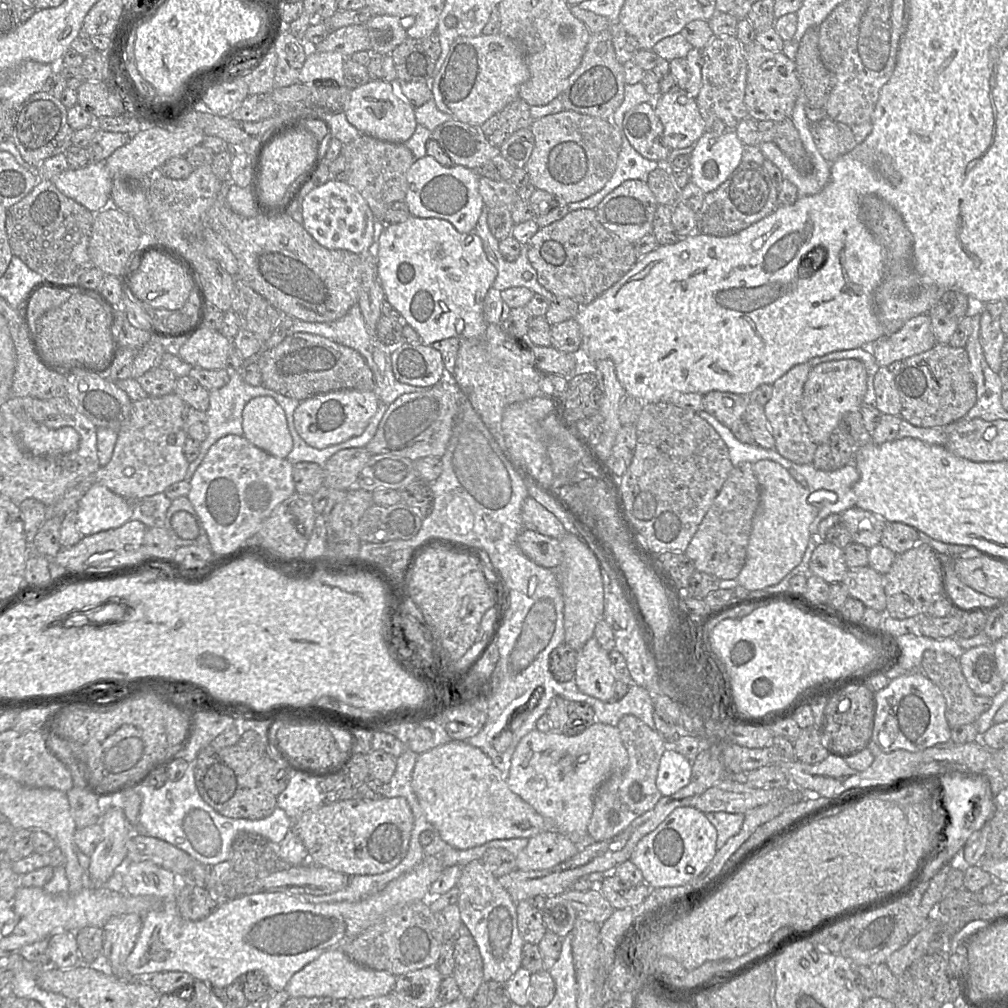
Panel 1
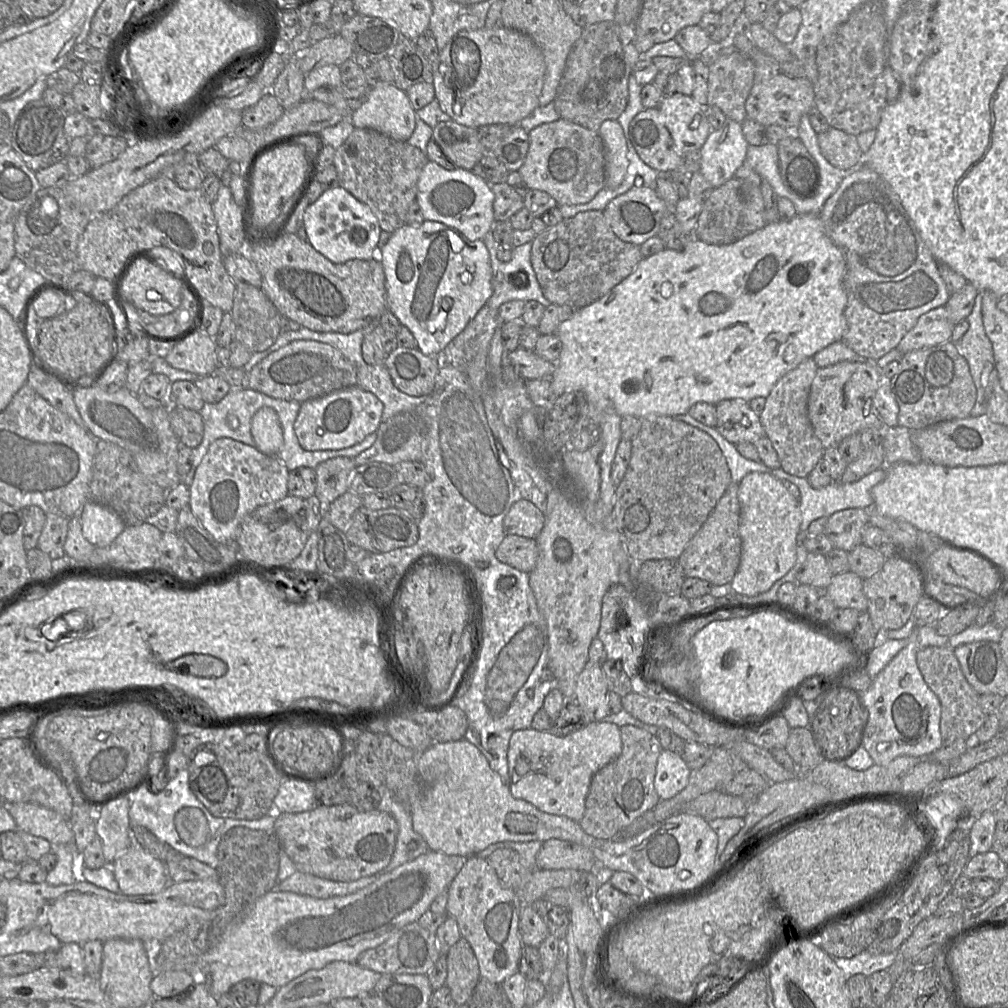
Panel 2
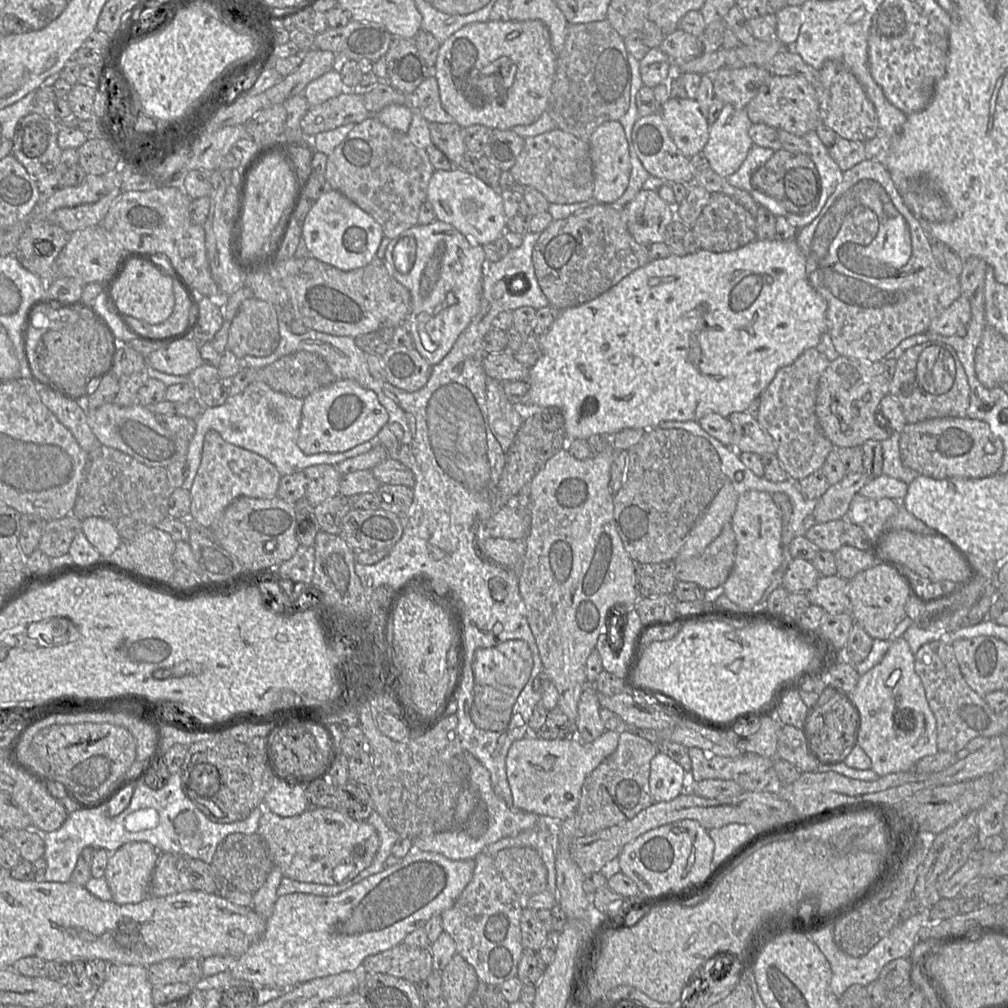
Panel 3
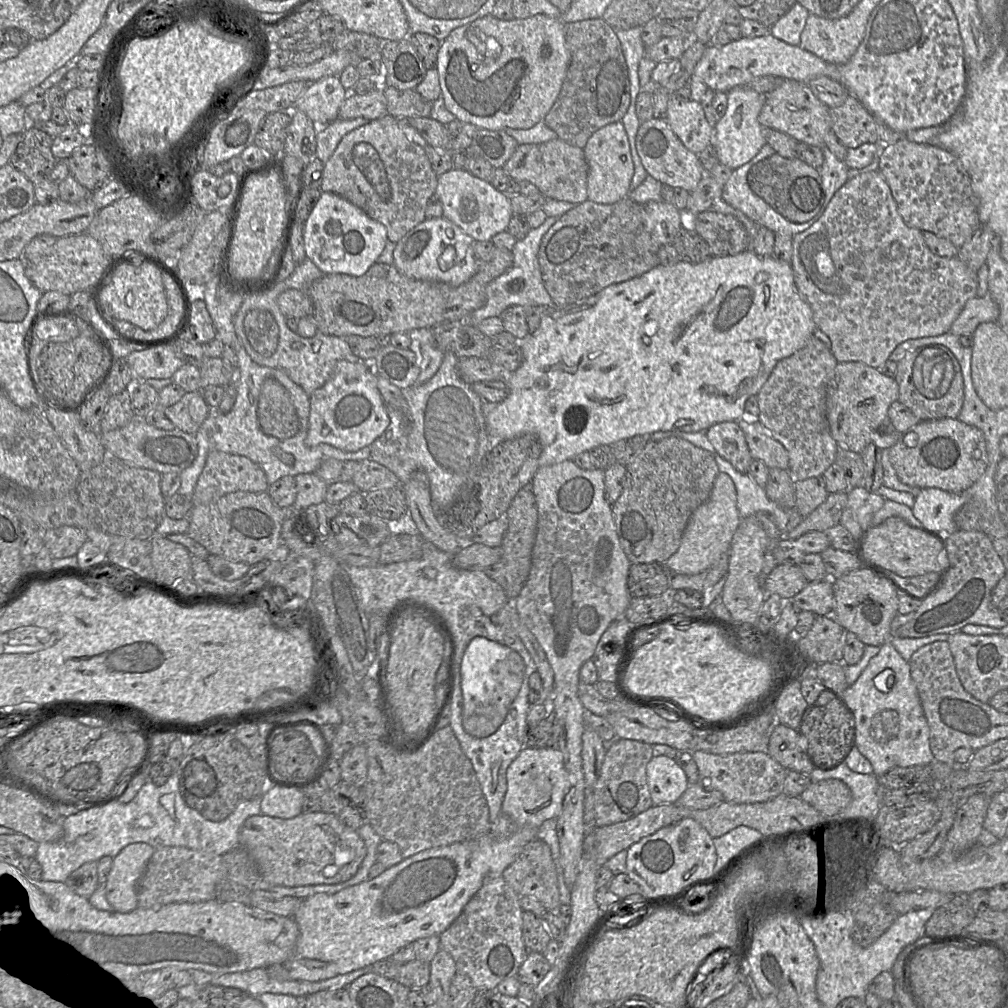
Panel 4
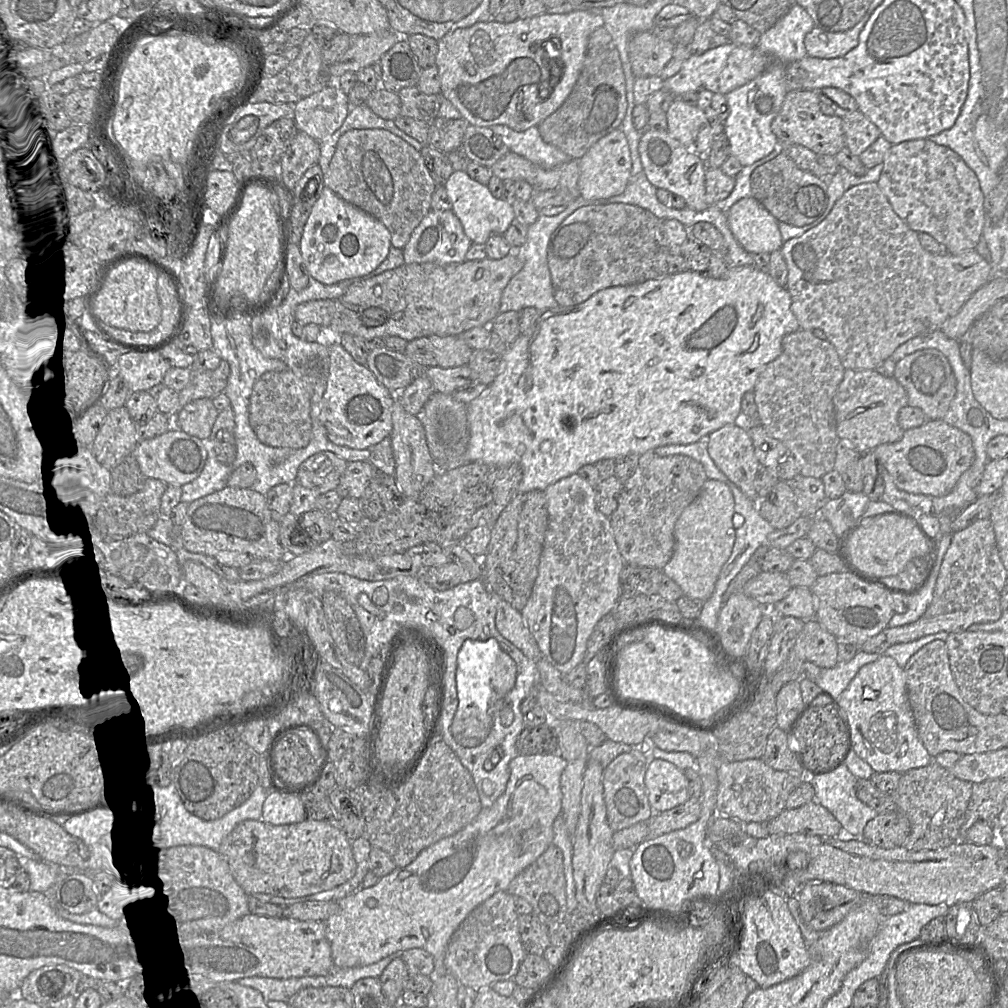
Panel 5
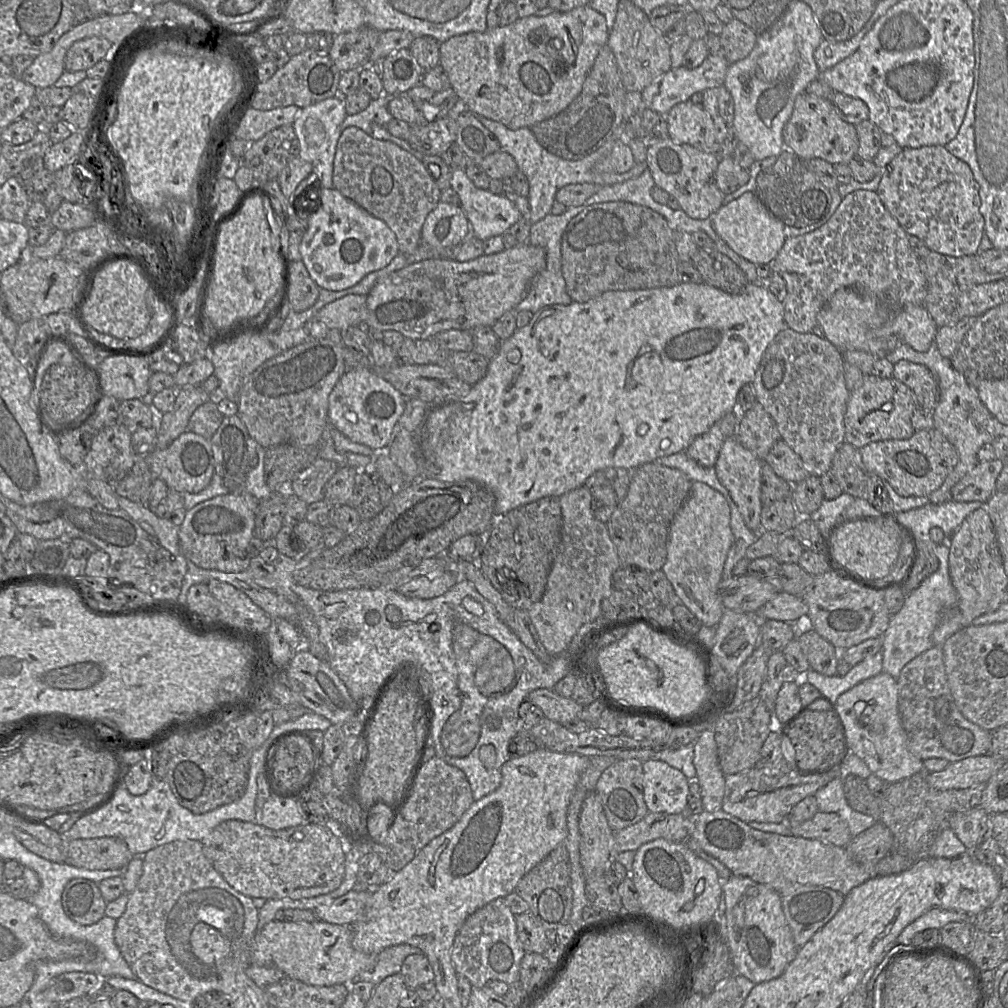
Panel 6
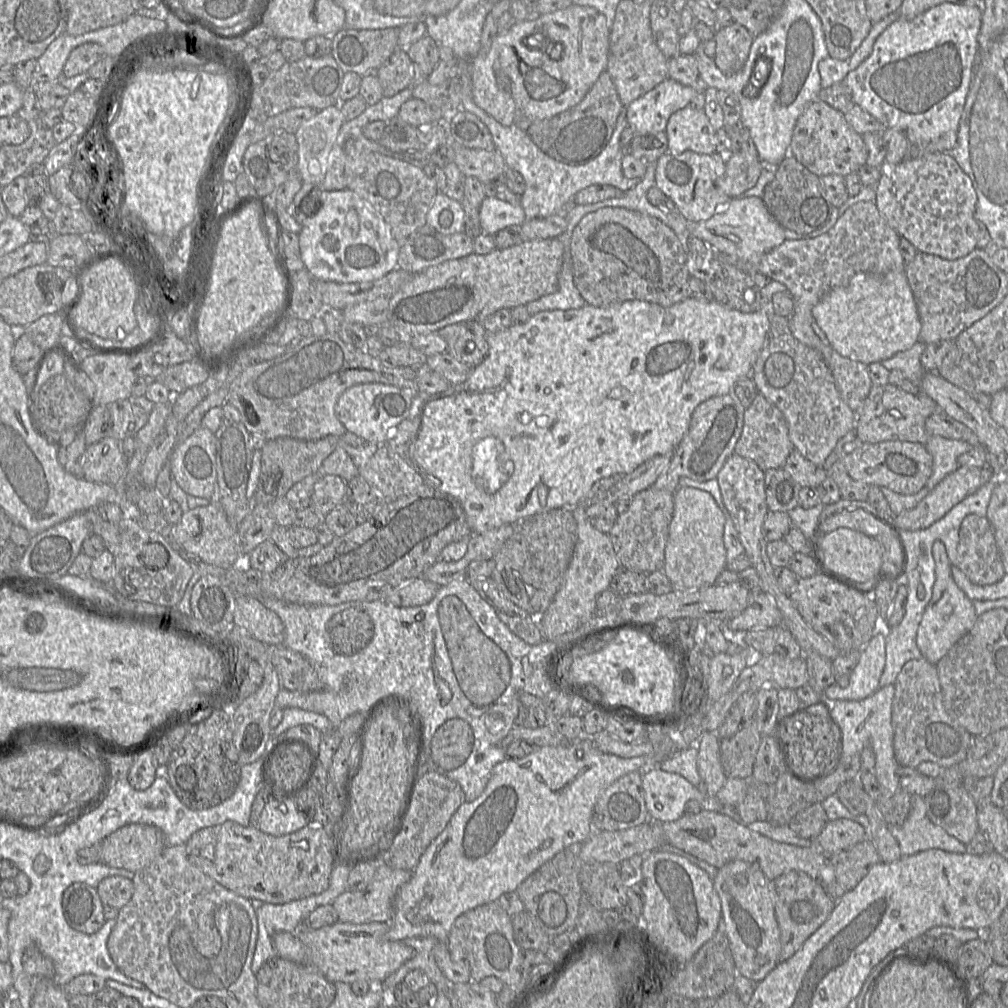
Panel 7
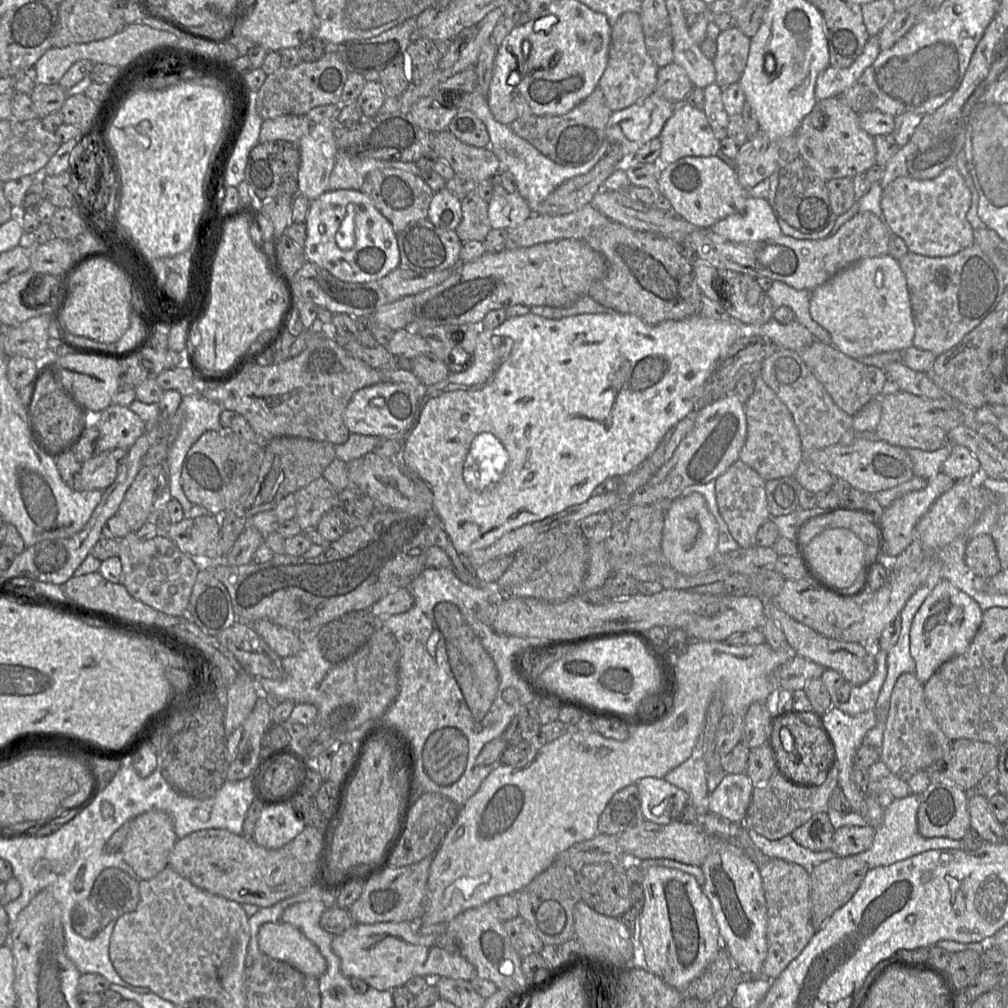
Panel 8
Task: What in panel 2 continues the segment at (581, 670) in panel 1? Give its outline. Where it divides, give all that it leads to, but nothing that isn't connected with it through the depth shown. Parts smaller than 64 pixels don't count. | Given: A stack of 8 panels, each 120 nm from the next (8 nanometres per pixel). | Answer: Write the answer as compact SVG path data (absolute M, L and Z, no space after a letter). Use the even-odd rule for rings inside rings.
M588 660L575 688L575 701L583 710L586 723L602 721L609 715L607 697L608 686L601 664Z

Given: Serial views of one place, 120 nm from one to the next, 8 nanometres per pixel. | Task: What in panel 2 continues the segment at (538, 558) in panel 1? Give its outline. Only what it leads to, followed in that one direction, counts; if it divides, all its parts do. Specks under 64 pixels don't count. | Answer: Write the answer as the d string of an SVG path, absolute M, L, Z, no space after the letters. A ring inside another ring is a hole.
M506 535L496 550L496 557L522 572L530 573L538 559L536 540L519 535Z

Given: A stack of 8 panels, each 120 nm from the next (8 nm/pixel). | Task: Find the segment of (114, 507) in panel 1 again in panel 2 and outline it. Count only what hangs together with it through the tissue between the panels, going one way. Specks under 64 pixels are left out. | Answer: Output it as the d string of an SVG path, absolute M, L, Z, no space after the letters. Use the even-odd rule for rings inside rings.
M88 500L79 513L82 534L95 547L106 547L124 530L126 523L112 509Z

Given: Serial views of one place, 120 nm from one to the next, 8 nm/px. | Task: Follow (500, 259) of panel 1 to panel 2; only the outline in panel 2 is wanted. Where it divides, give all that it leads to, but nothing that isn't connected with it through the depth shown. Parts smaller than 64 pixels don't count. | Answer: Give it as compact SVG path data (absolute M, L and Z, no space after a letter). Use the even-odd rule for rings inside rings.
M492 231L483 238L489 251L492 268L493 292L487 305L499 310L500 306L508 301L535 300L547 307L551 302L544 296L537 281L531 264L532 242L512 248L512 258L508 262L501 261L496 254L496 241Z

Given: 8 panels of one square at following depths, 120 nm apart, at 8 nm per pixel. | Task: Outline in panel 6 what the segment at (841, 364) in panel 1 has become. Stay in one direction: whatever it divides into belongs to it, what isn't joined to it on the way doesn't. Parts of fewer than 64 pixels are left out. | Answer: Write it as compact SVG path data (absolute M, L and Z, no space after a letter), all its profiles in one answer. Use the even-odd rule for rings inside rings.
M864 375L860 385L849 395L844 415L845 441L861 449L876 441L908 439L915 432L911 417L918 408L920 405L915 393L899 380Z

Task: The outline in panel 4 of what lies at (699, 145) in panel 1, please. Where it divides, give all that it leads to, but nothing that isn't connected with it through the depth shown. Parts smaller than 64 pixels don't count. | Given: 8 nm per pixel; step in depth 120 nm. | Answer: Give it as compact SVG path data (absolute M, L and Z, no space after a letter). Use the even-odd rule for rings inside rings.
M735 87L727 95L727 111L713 128L712 145L716 148L720 164L737 169L752 160L767 143L758 120L766 95L746 87Z

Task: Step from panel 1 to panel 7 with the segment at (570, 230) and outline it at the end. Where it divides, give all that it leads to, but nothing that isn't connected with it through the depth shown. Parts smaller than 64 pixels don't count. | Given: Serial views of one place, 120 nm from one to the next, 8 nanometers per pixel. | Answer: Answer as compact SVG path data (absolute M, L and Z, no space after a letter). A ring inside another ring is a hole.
M604 207L594 212L590 212L579 221L572 232L570 252L572 258L572 274L574 284L582 298L589 305L601 307L627 300L643 300L658 304L662 307L670 307L687 299L688 297L691 297L691 291L688 284L690 274L686 265L688 251L684 245L684 238L678 237L669 226L661 222L659 219L647 214L622 207Z

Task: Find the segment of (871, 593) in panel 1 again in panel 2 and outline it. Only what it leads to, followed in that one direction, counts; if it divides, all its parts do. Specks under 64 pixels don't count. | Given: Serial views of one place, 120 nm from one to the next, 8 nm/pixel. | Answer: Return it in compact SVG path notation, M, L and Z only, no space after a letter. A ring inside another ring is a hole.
M852 571L833 575L825 593L837 608L867 611L868 601L863 591L863 579Z

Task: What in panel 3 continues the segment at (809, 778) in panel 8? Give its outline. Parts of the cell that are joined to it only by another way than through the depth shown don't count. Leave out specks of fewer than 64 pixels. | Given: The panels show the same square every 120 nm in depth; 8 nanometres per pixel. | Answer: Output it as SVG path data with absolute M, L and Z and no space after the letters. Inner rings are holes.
M840 691L822 706L814 706L807 716L804 733L808 746L822 765L845 760L857 744L860 716L849 697Z

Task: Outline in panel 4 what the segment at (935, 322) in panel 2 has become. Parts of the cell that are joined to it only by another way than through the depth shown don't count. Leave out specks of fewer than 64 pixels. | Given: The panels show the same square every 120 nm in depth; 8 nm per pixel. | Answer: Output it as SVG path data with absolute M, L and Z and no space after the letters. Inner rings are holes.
M989 295L982 298L971 298L965 303L949 332L957 337L972 335L978 325L985 322L996 322L999 314L998 304Z

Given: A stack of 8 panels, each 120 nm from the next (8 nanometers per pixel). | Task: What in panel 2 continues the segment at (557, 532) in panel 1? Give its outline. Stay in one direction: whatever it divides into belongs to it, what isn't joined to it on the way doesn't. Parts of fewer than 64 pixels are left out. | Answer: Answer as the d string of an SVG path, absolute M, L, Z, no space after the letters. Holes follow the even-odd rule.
M520 498L511 506L504 518L506 535L519 535L536 539L544 527L545 514L531 501Z

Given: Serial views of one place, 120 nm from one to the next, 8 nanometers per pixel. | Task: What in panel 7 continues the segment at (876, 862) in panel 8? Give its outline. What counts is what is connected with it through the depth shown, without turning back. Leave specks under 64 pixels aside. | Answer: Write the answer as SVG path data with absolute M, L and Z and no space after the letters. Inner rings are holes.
M912 796L909 815L901 826L889 826L897 840L902 856L910 856L930 849L950 853L967 853L966 845L932 823L926 814L924 797Z

